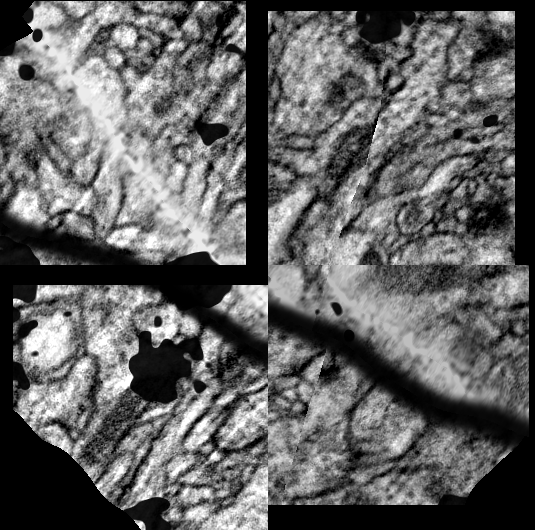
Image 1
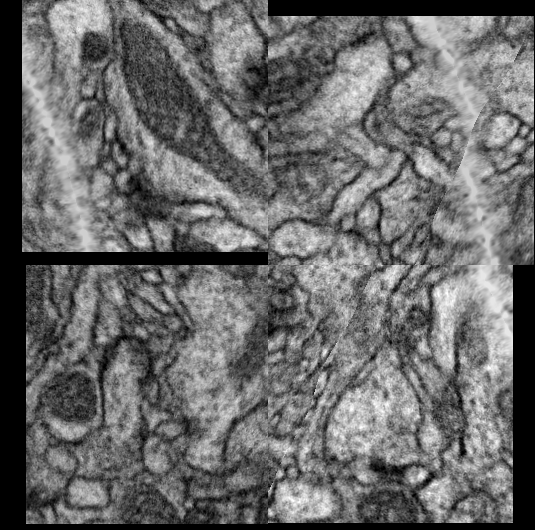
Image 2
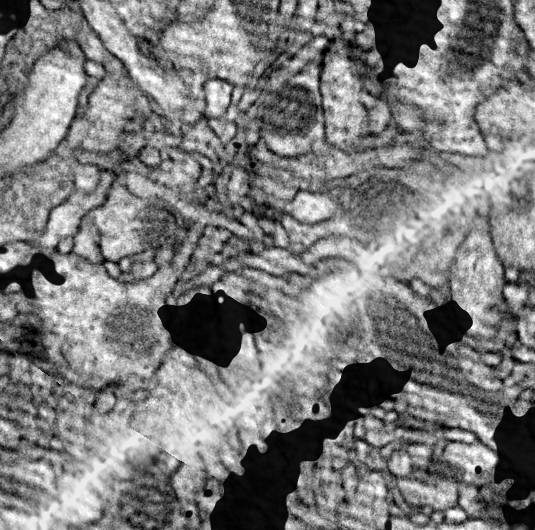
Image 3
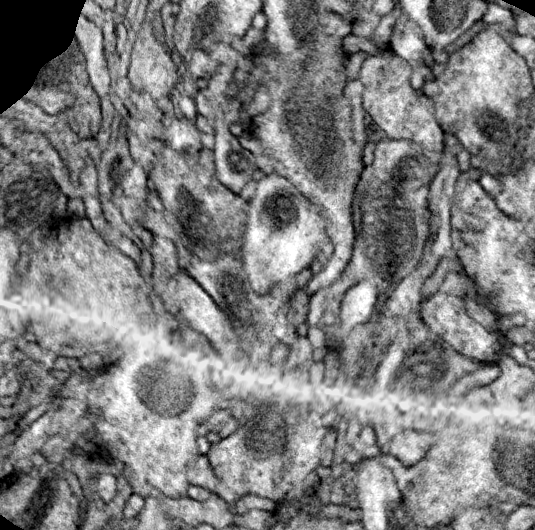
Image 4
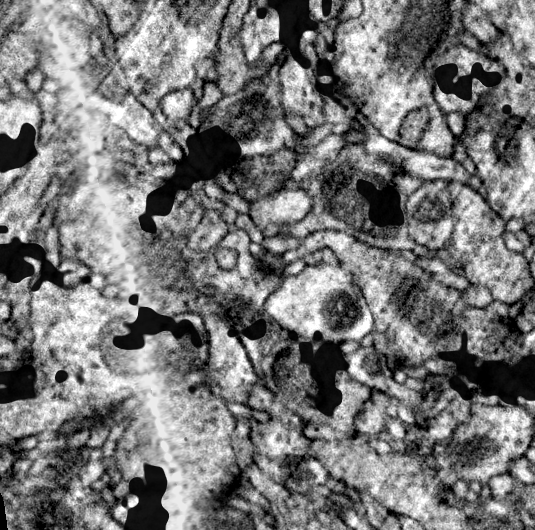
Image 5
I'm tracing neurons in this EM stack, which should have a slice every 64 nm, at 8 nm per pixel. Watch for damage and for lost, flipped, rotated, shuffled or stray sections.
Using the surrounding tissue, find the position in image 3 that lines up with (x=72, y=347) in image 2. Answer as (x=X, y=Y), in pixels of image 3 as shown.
(x=293, y=60)

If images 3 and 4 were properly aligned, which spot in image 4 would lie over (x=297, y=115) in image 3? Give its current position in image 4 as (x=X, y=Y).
(x=422, y=359)

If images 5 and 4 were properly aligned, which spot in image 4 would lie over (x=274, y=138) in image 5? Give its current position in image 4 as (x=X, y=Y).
(x=409, y=346)

